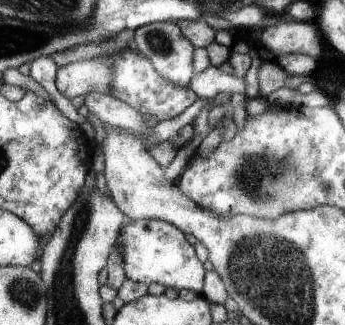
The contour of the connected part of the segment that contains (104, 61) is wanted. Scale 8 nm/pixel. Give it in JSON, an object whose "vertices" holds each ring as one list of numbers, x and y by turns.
{"vertices":[[98,56,58,68,56,73,57,90,68,99,86,96,89,92,109,93,113,72,109,66,111,58]]}

